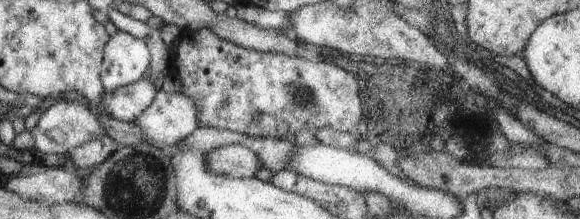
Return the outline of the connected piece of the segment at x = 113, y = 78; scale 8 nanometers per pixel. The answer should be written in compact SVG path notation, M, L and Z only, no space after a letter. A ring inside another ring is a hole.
M116 30L103 47L100 79L104 90L115 90L137 81L149 59L147 45L141 39Z

